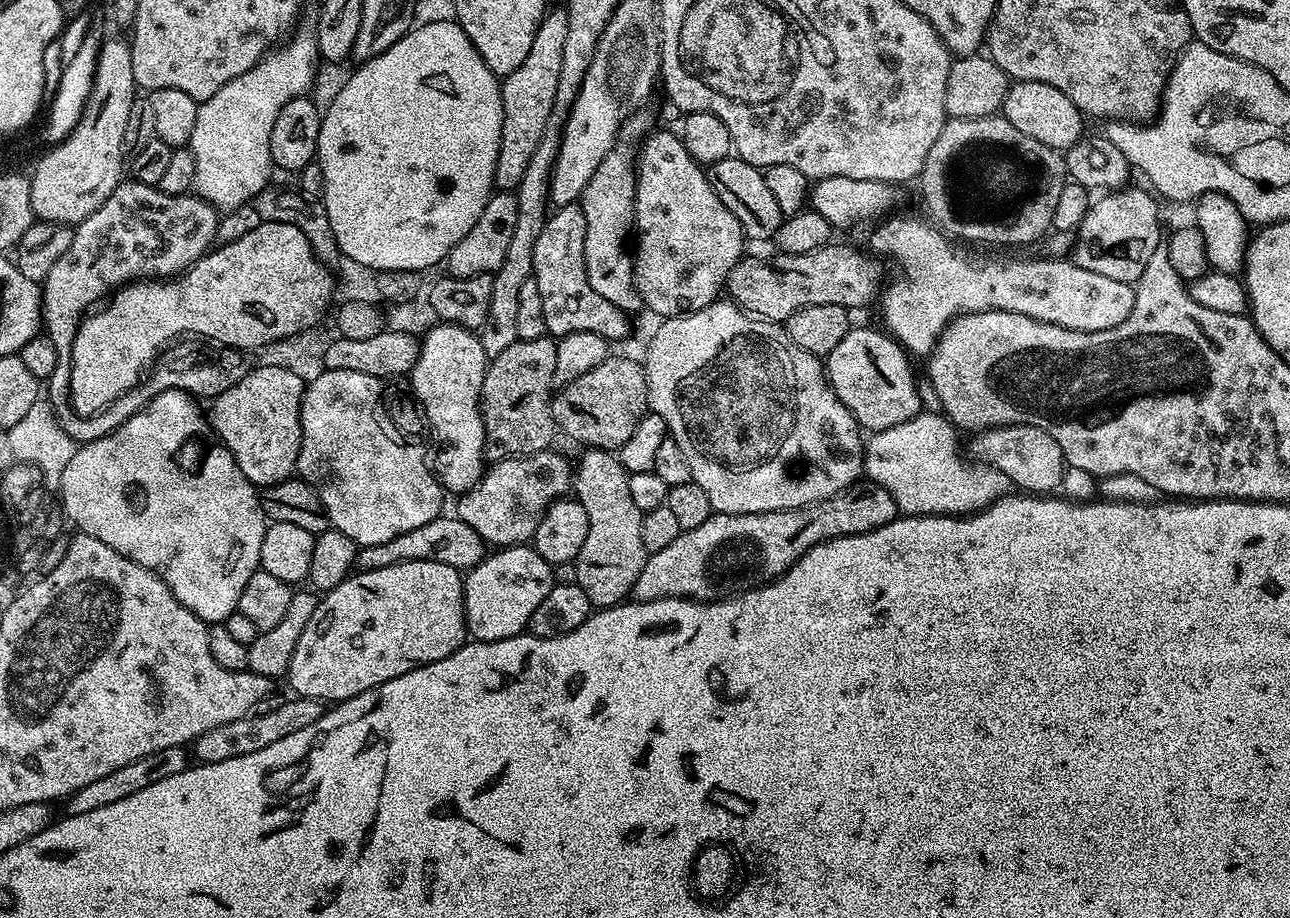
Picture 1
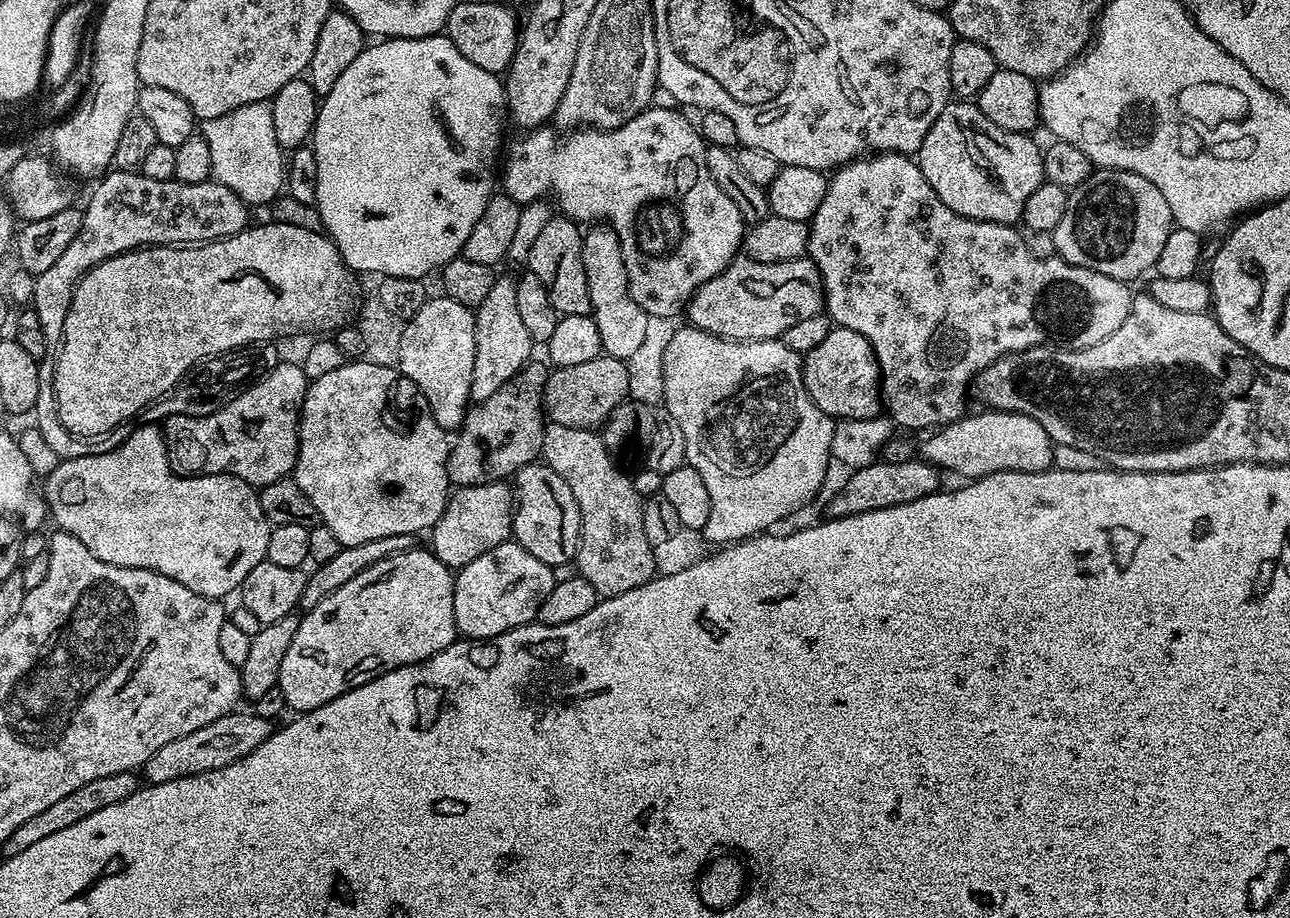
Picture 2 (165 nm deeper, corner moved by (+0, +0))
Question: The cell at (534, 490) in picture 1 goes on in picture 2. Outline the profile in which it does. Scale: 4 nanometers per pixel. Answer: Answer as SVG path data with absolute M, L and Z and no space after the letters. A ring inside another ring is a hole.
M507 483L457 487L449 495L448 504L442 510L442 518L438 518L430 530L430 551L450 569L465 568L474 562L474 558L486 554L486 550L494 550L494 546L502 546L509 540L512 536L513 511L514 492Z

